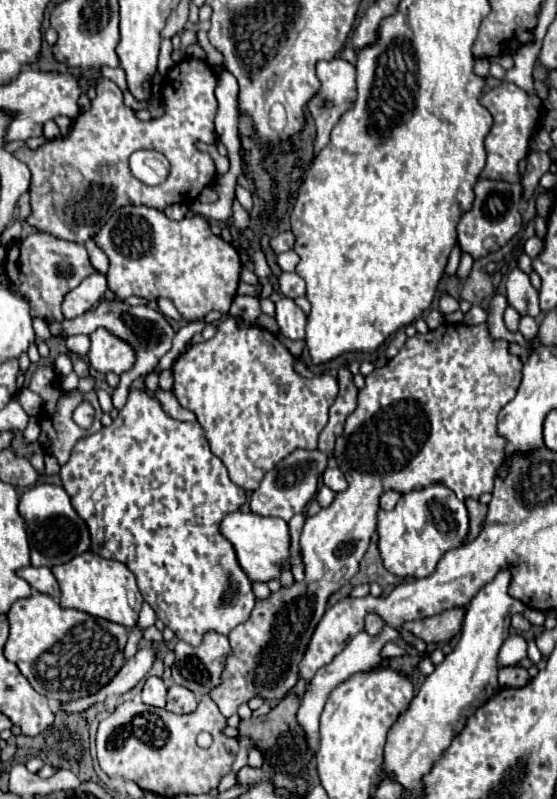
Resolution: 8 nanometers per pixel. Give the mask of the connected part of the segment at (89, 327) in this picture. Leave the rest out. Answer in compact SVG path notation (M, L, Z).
M108 299L100 301L100 305L98 305L96 309L90 309L88 313L72 319L72 321L68 321L68 319L64 319L64 321L48 321L48 327L50 327L50 333L52 333L52 335L80 335L80 333L90 335L90 333L94 333L98 327L104 327L104 329L108 329L110 333L114 333L116 337L128 341L128 343L136 349L136 355L138 355L136 365L134 365L130 371L126 371L126 373L120 375L120 385L118 385L118 387L114 389L114 393L112 393L112 403L114 403L114 407L116 407L118 411L120 411L120 409L124 407L124 403L126 403L128 389L130 389L132 381L134 381L136 377L140 377L142 373L152 371L152 367L160 361L160 357L164 357L164 355L170 351L172 339L174 339L174 329L168 325L168 321L164 319L164 315L162 315L160 311L150 309L150 307L146 307L146 305L130 307L130 305L126 305L126 303L108 301Z

